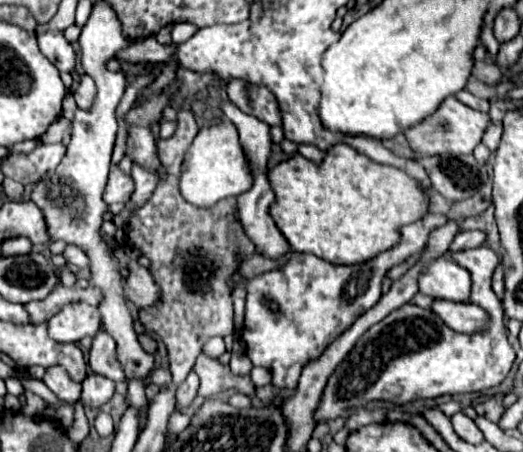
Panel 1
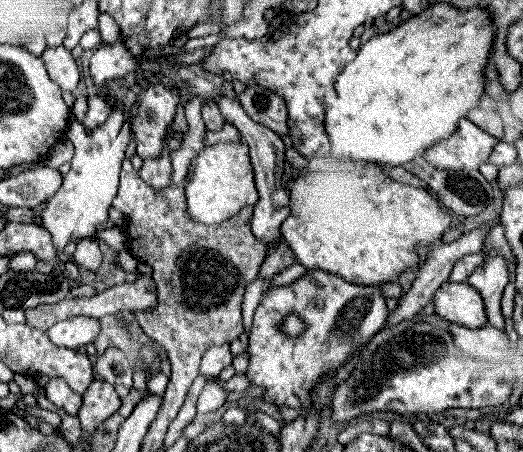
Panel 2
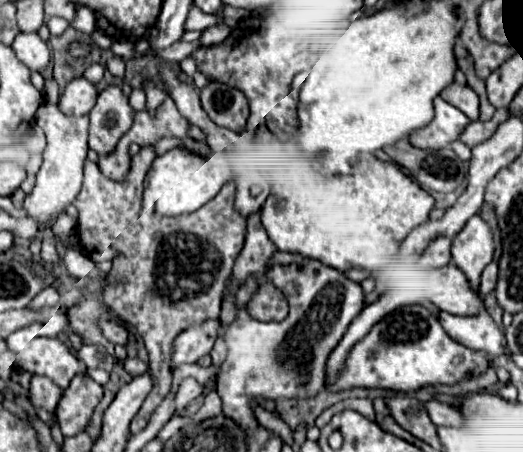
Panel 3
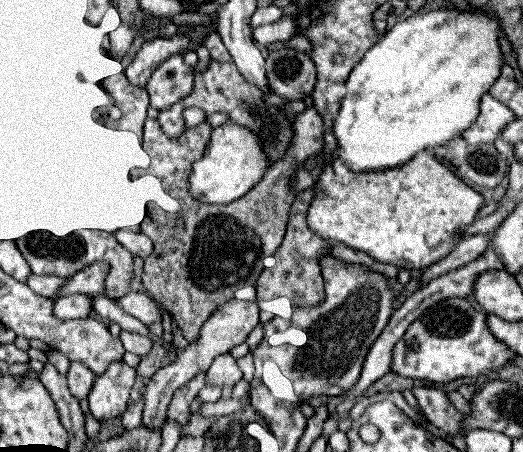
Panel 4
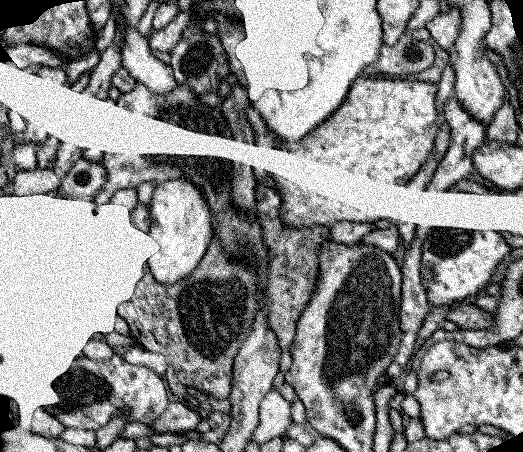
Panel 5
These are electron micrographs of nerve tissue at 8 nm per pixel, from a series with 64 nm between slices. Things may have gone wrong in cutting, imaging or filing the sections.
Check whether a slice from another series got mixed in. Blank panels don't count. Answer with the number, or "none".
none

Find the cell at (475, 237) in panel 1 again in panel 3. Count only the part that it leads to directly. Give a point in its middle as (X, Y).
(438, 254)

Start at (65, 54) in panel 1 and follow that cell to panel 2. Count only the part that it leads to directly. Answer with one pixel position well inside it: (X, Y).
(62, 69)

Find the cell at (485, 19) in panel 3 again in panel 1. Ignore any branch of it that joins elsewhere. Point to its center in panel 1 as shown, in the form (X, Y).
(507, 25)

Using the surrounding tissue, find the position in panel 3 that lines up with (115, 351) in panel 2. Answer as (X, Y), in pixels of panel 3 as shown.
(96, 338)

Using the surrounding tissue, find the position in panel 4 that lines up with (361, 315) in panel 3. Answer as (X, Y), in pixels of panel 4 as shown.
(400, 309)

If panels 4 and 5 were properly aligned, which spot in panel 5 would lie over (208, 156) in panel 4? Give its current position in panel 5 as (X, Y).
(157, 225)

